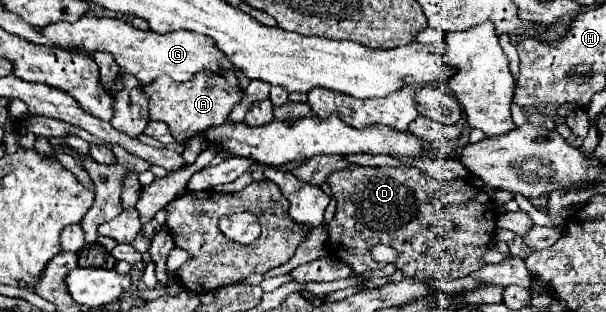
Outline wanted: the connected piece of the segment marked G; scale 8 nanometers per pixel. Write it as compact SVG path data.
M82 16L78 22L54 22L44 28L34 28L40 30L48 40L52 40L58 46L66 46L70 50L82 50L86 54L94 52L108 52L116 64L120 66L122 74L132 74L136 80L146 86L158 76L166 74L176 82L186 82L190 80L196 72L200 70L210 70L222 74L226 68L236 70L228 58L206 38L204 34L194 34L188 30L178 30L170 34L158 34L158 32L142 32L134 28L132 24L120 20L120 18L96 18L96 16Z

